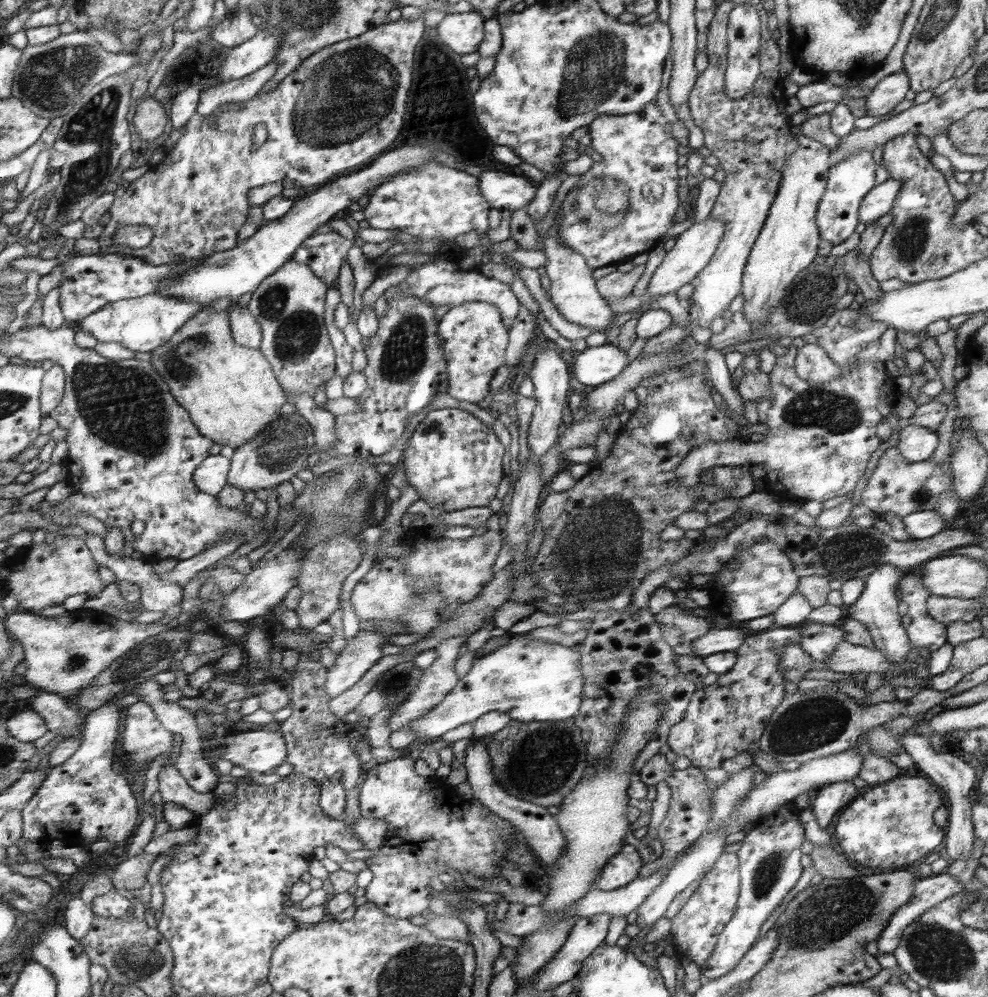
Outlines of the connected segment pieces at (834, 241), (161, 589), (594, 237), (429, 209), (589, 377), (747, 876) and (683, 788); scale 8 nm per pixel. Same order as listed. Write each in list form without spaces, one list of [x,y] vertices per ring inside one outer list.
[[[864,149],[860,153],[834,163],[833,168],[830,169],[825,197],[821,199],[820,209],[817,211],[817,226],[820,228],[822,239],[834,247],[846,242],[855,231],[860,230],[858,210],[862,199],[874,186],[877,167],[872,151]]]
[[[87,532],[85,539],[86,546],[92,551],[93,557],[96,559],[97,564],[104,566],[114,572],[117,580],[128,580],[134,584],[138,584],[142,588],[142,596],[140,597],[139,603],[140,607],[145,610],[145,612],[166,612],[170,608],[174,608],[174,605],[182,603],[182,590],[183,587],[177,584],[168,583],[162,581],[160,577],[154,572],[153,565],[143,561],[142,559],[134,559],[132,557],[126,557],[123,554],[110,554],[109,550],[106,549],[104,539],[96,533]]]
[[[656,98],[654,101],[649,102],[644,109],[634,114],[602,114],[601,117],[594,118],[589,124],[591,133],[594,136],[595,147],[600,153],[600,161],[594,161],[590,169],[580,175],[579,185],[574,187],[567,193],[567,196],[561,203],[561,209],[563,214],[560,214],[561,226],[558,228],[558,233],[561,235],[561,242],[564,246],[569,247],[572,251],[576,251],[577,254],[584,256],[585,262],[593,270],[602,268],[605,266],[620,264],[622,262],[631,261],[637,254],[649,253],[652,248],[658,244],[658,240],[670,230],[672,226],[672,218],[676,214],[676,208],[678,208],[678,142],[668,138],[666,132],[664,132],[664,126],[668,124],[668,120],[664,118],[664,114],[658,110]]]
[[[434,160],[426,161],[426,164],[416,165],[414,169],[408,169],[404,173],[396,173],[390,180],[384,181],[369,196],[370,202],[364,211],[366,222],[371,228],[379,230],[405,231],[421,240],[436,239],[452,241],[458,236],[478,230],[488,232],[489,204],[481,194],[481,180],[460,169],[443,166]]]
[[[616,343],[587,347],[571,359],[571,374],[588,390],[612,381],[628,368],[628,356],[616,348]]]
[[[790,800],[782,803],[777,810],[760,816],[754,821],[755,826],[752,832],[742,840],[742,845],[736,852],[741,860],[741,896],[738,900],[737,912],[721,933],[716,950],[707,965],[700,969],[702,981],[716,980],[716,978],[726,976],[737,967],[738,962],[741,962],[753,948],[764,922],[798,882],[804,870],[800,864],[800,858],[802,858],[800,846],[804,842],[804,826],[800,822],[799,808],[795,808],[796,814],[788,814],[788,808],[792,808],[792,805],[793,800]]]
[[[656,754],[639,772],[640,781],[644,781],[648,786],[656,786],[658,782],[666,782],[671,790],[668,814],[666,819],[658,828],[658,838],[662,842],[663,850],[660,857],[654,863],[643,865],[639,877],[647,877],[656,872],[658,868],[666,866],[670,860],[683,854],[701,837],[710,823],[714,814],[715,804],[713,803],[713,784],[704,776],[702,770],[696,767],[689,767],[686,770],[674,770],[668,763],[665,755]]]

